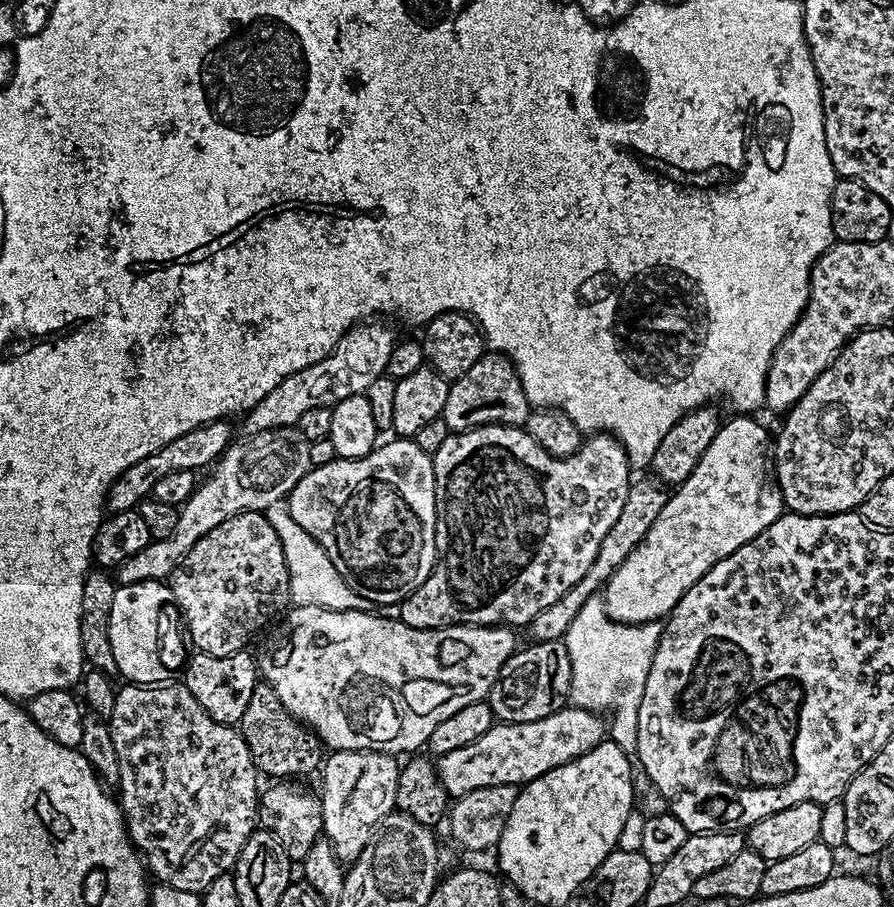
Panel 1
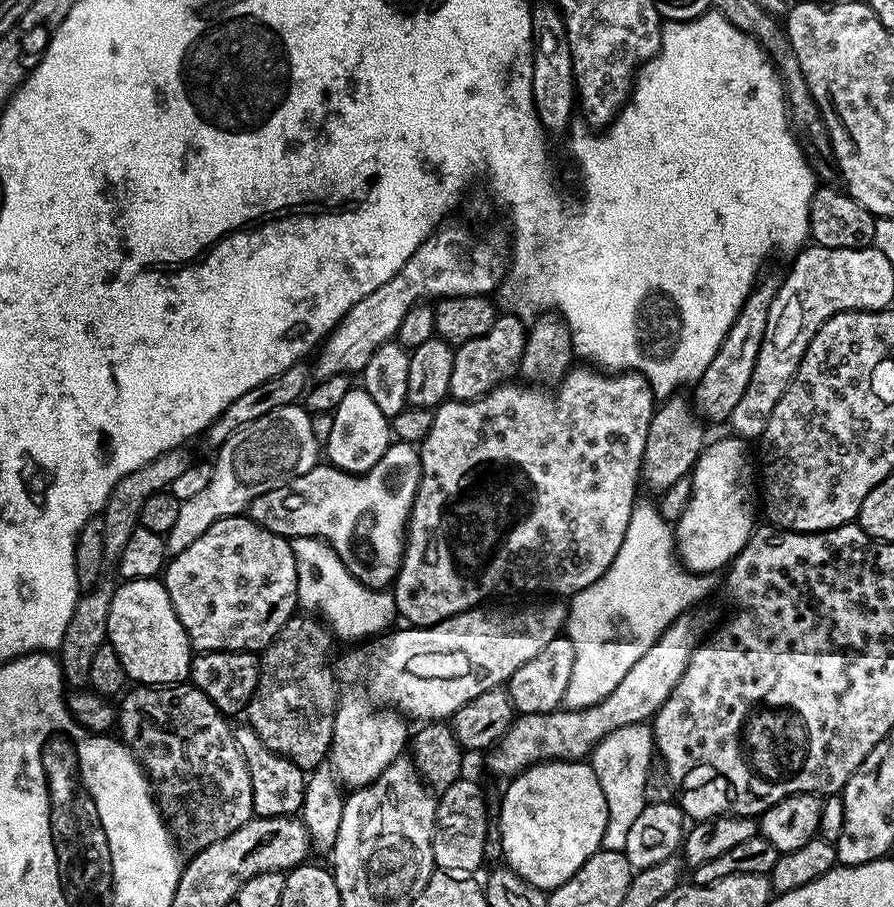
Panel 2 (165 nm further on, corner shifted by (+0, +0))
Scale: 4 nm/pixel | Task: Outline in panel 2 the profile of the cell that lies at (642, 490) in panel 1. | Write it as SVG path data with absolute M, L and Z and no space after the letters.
M673 394L663 401L652 414L650 430L646 434L646 450L642 454L640 475L643 487L662 494L674 482L685 479L696 466L696 459L706 447L705 421L698 415L691 399Z

